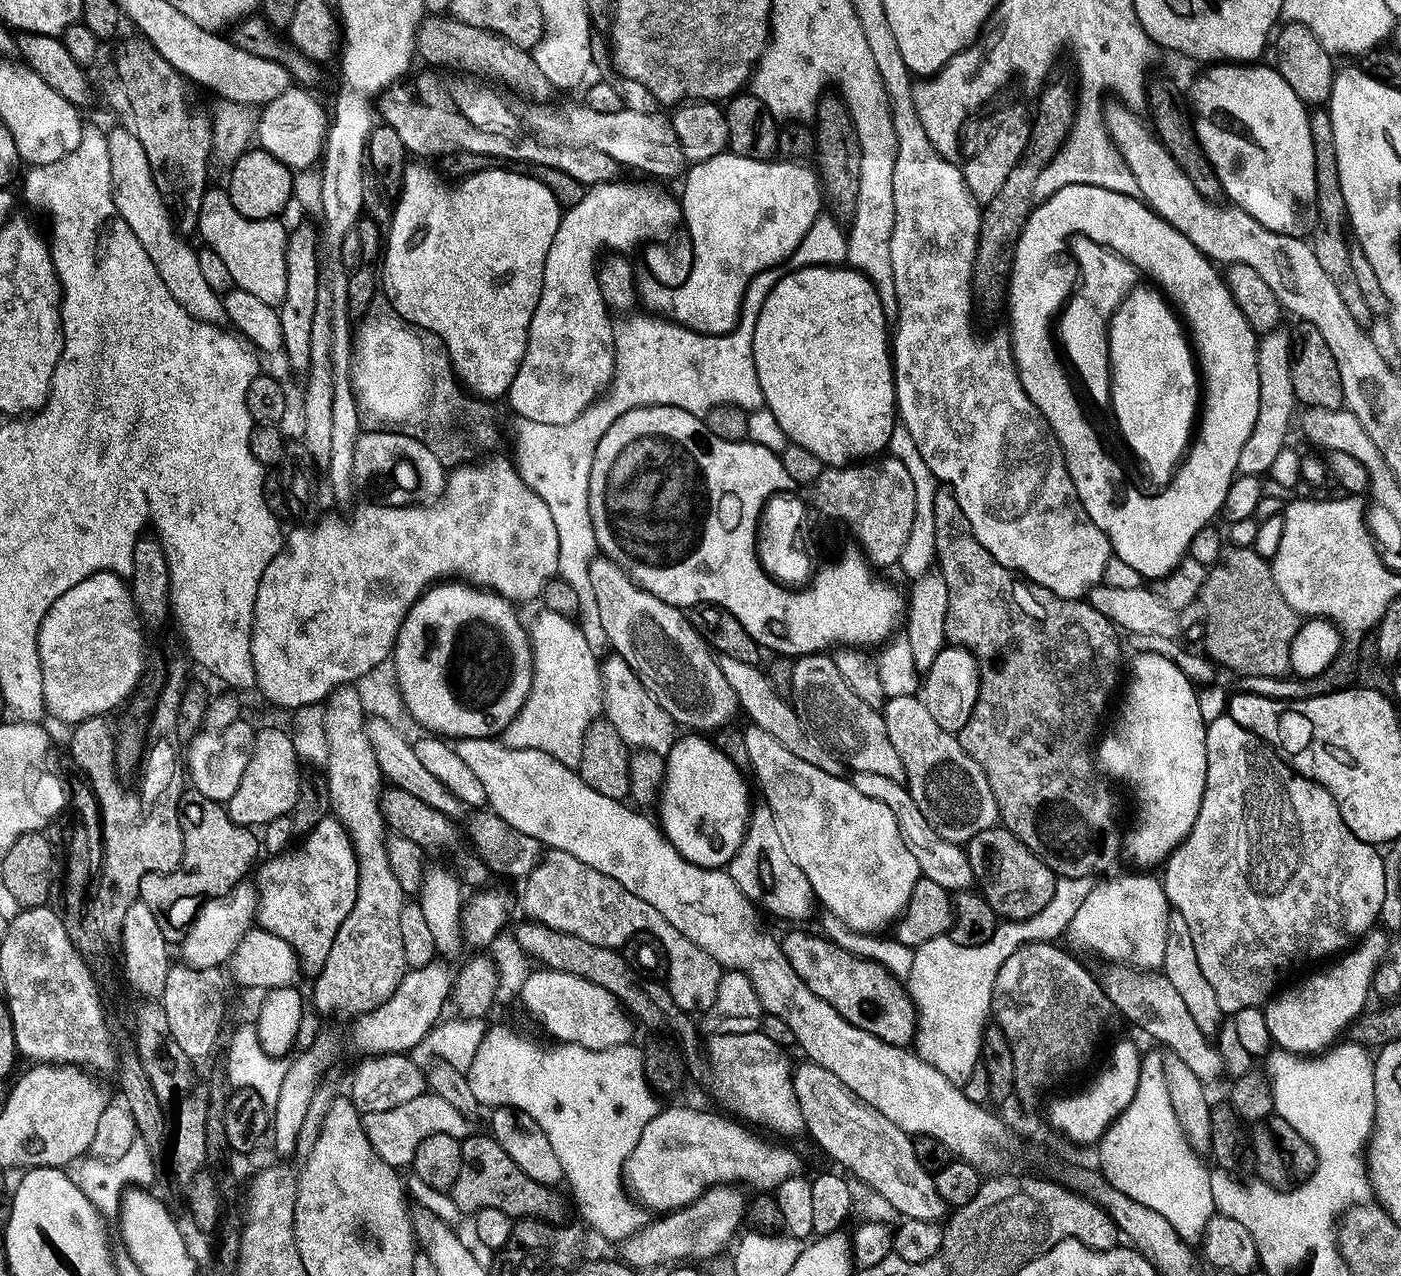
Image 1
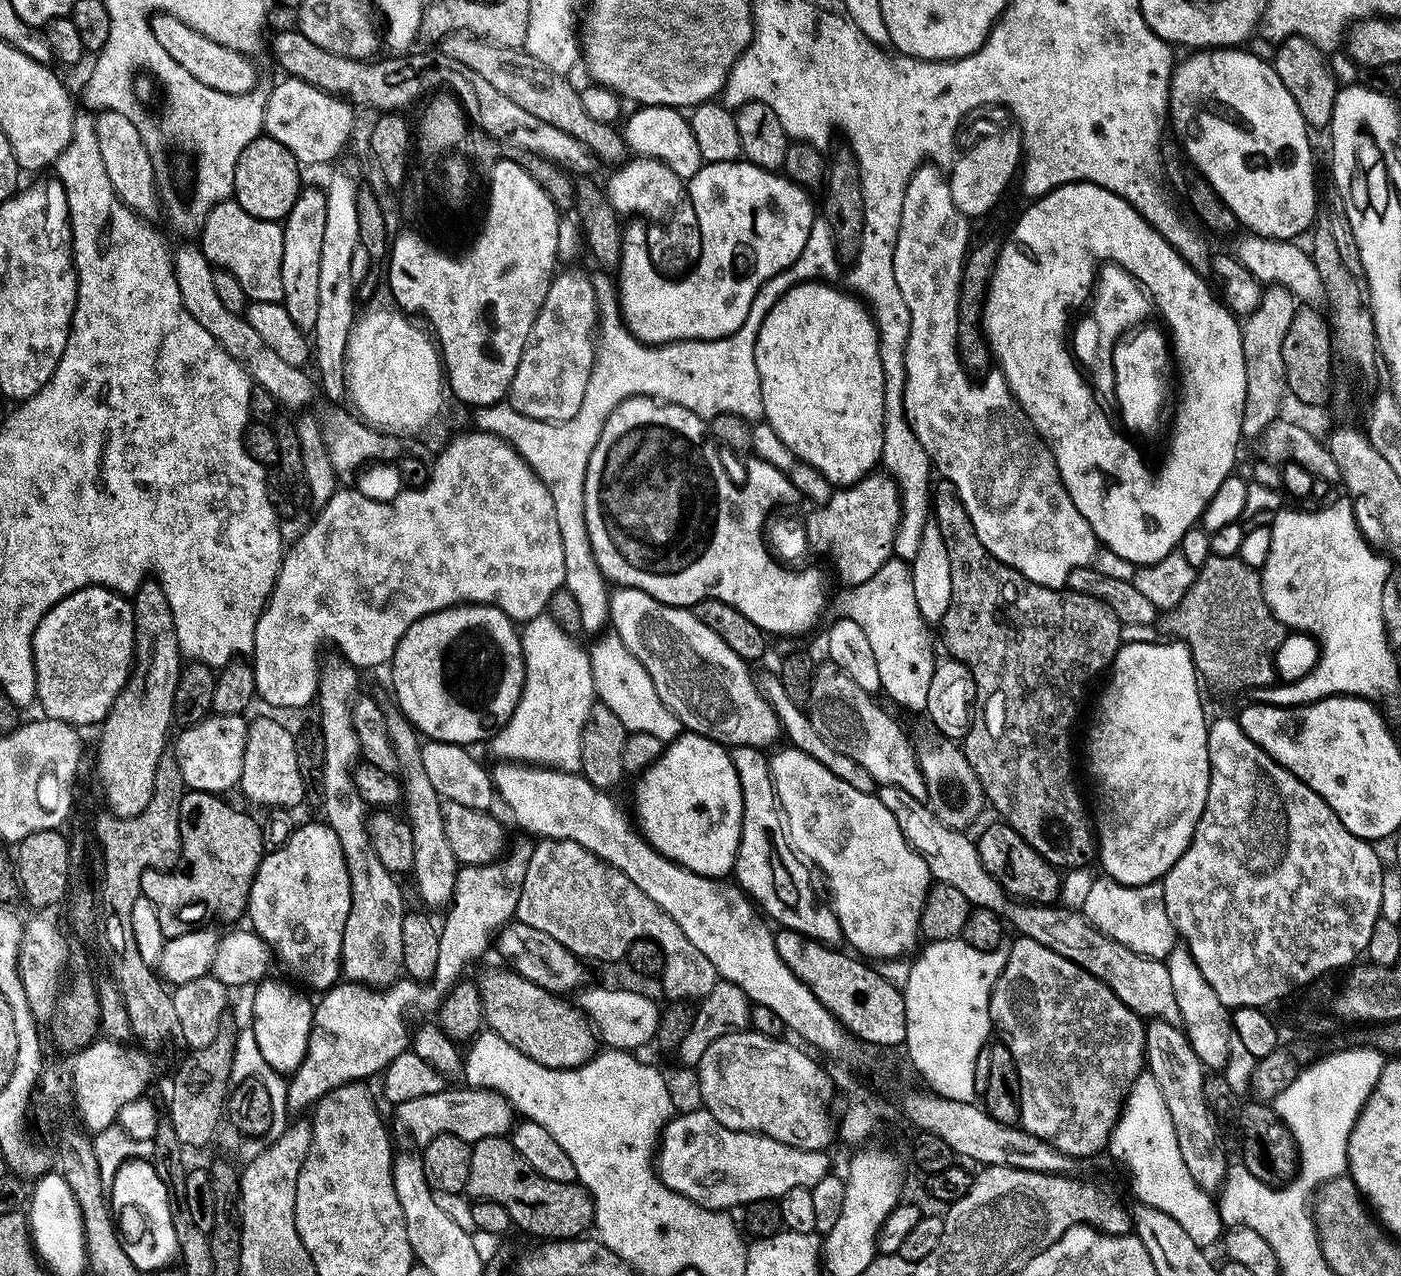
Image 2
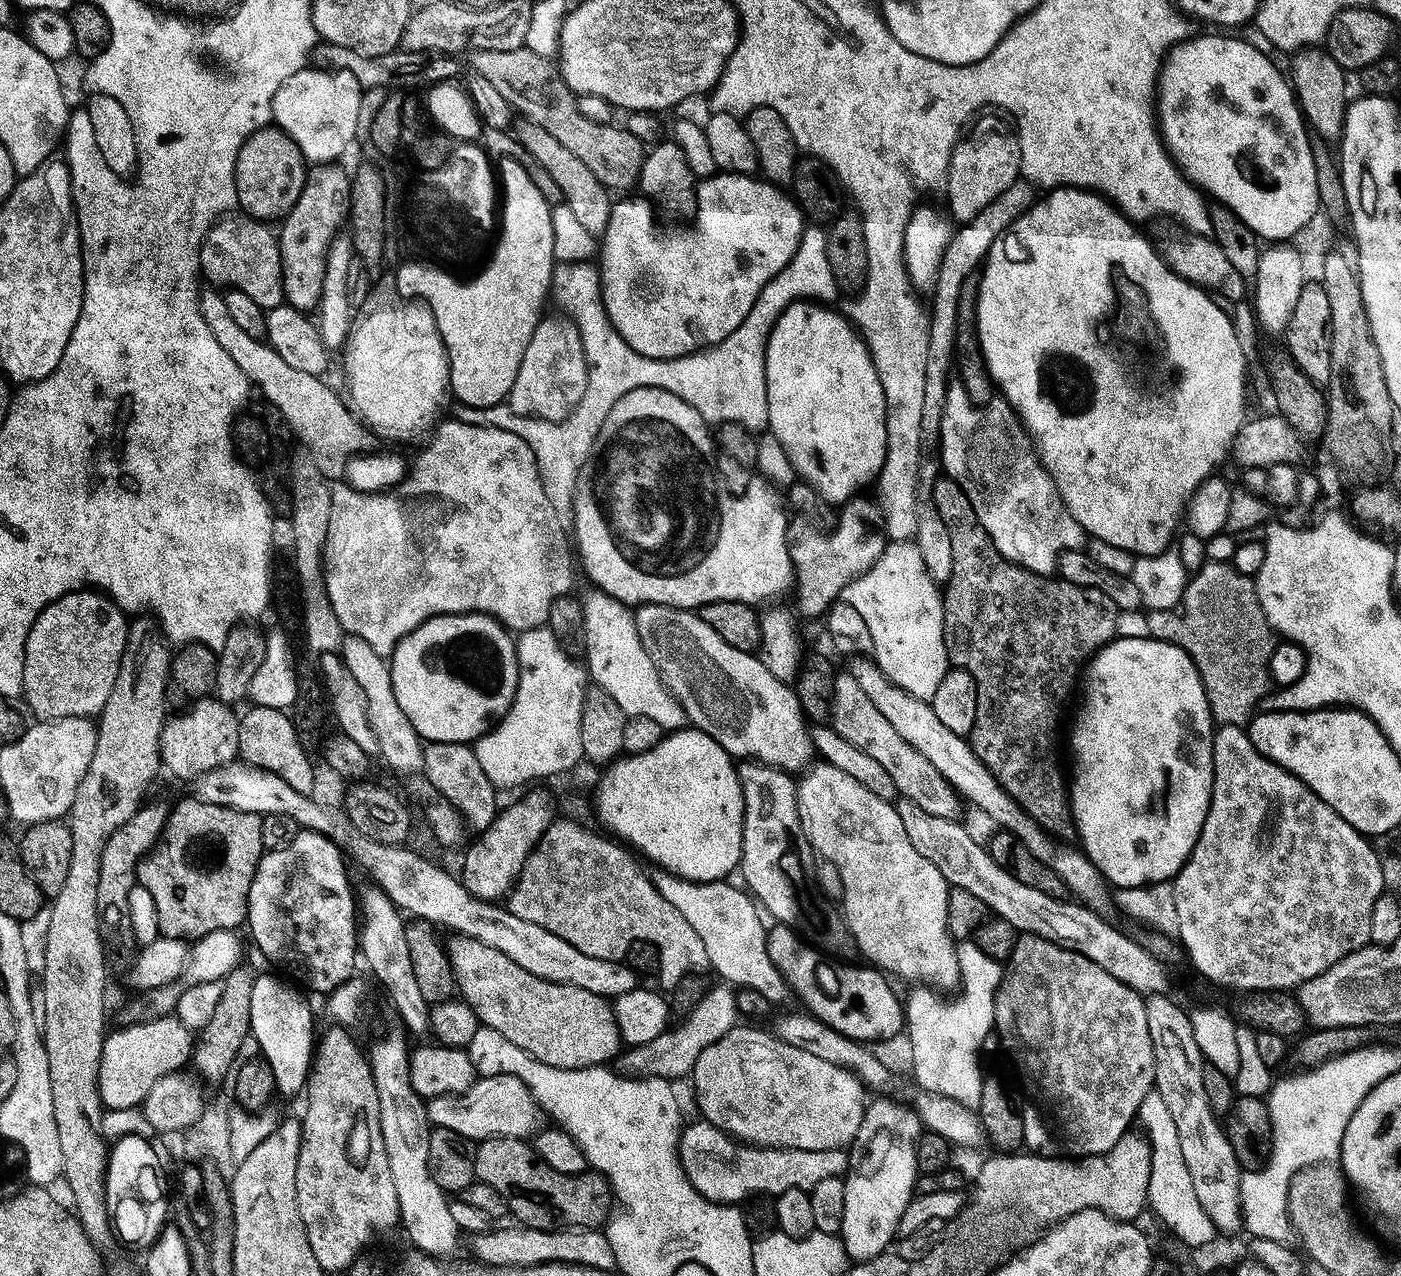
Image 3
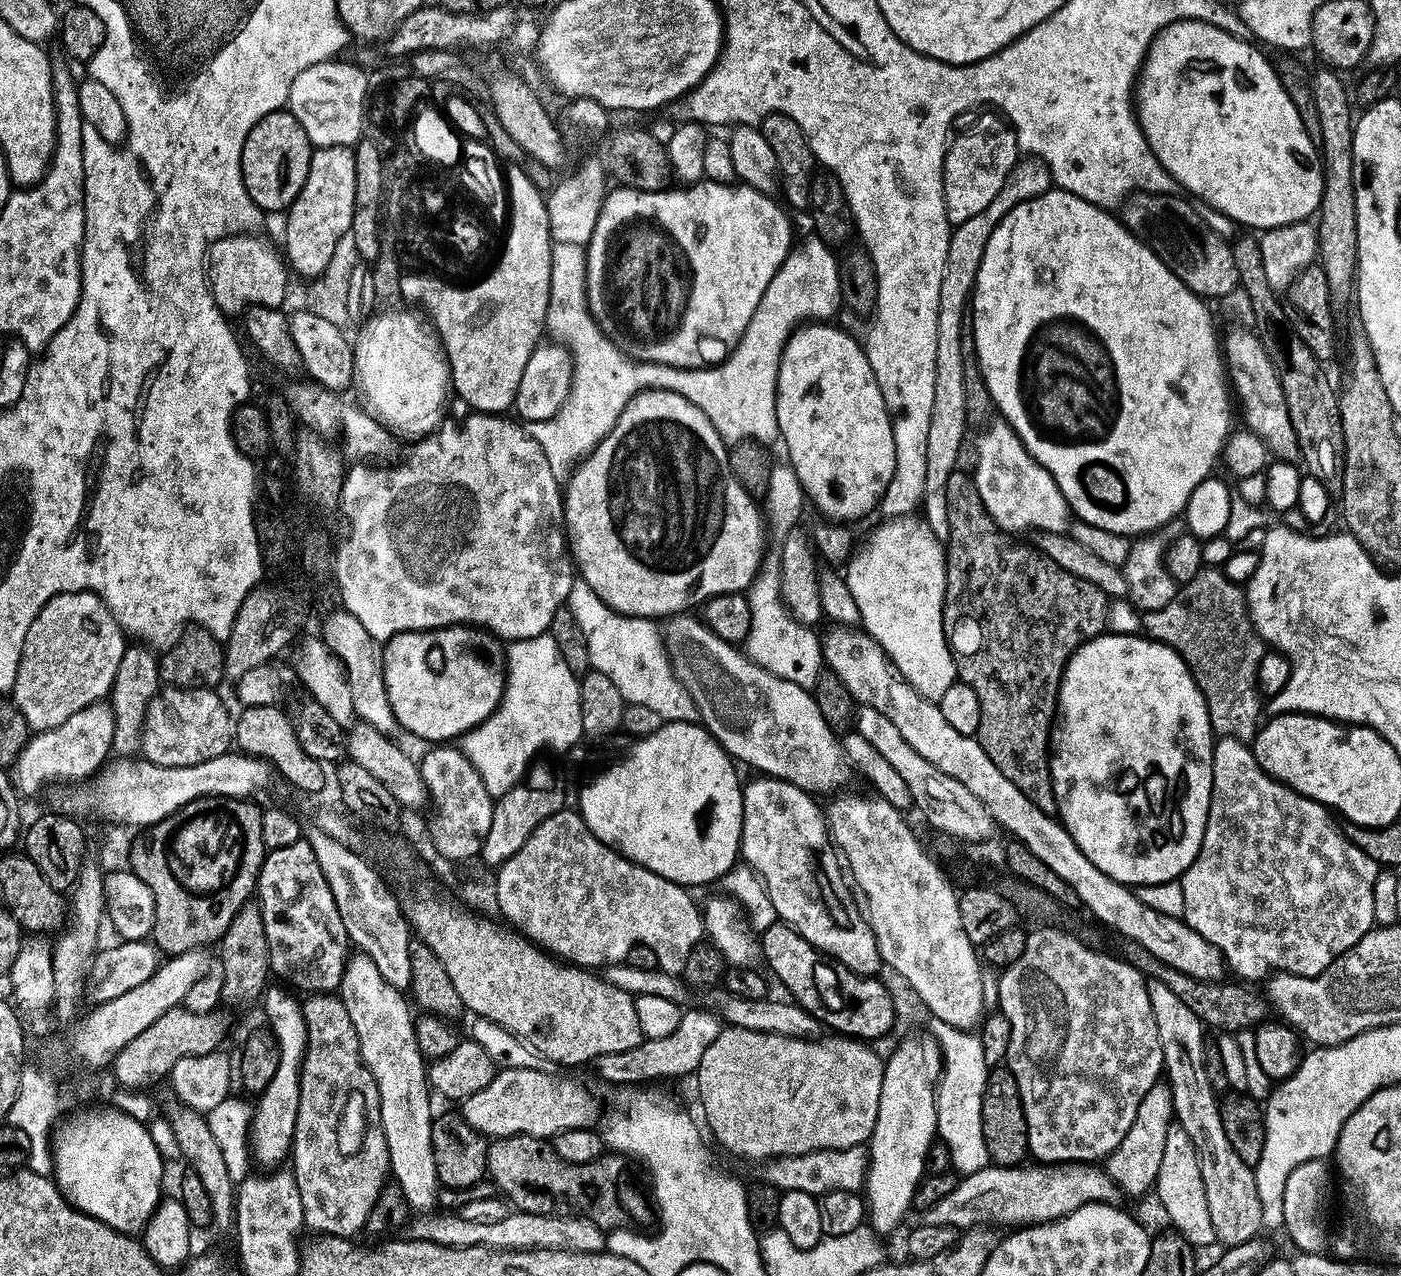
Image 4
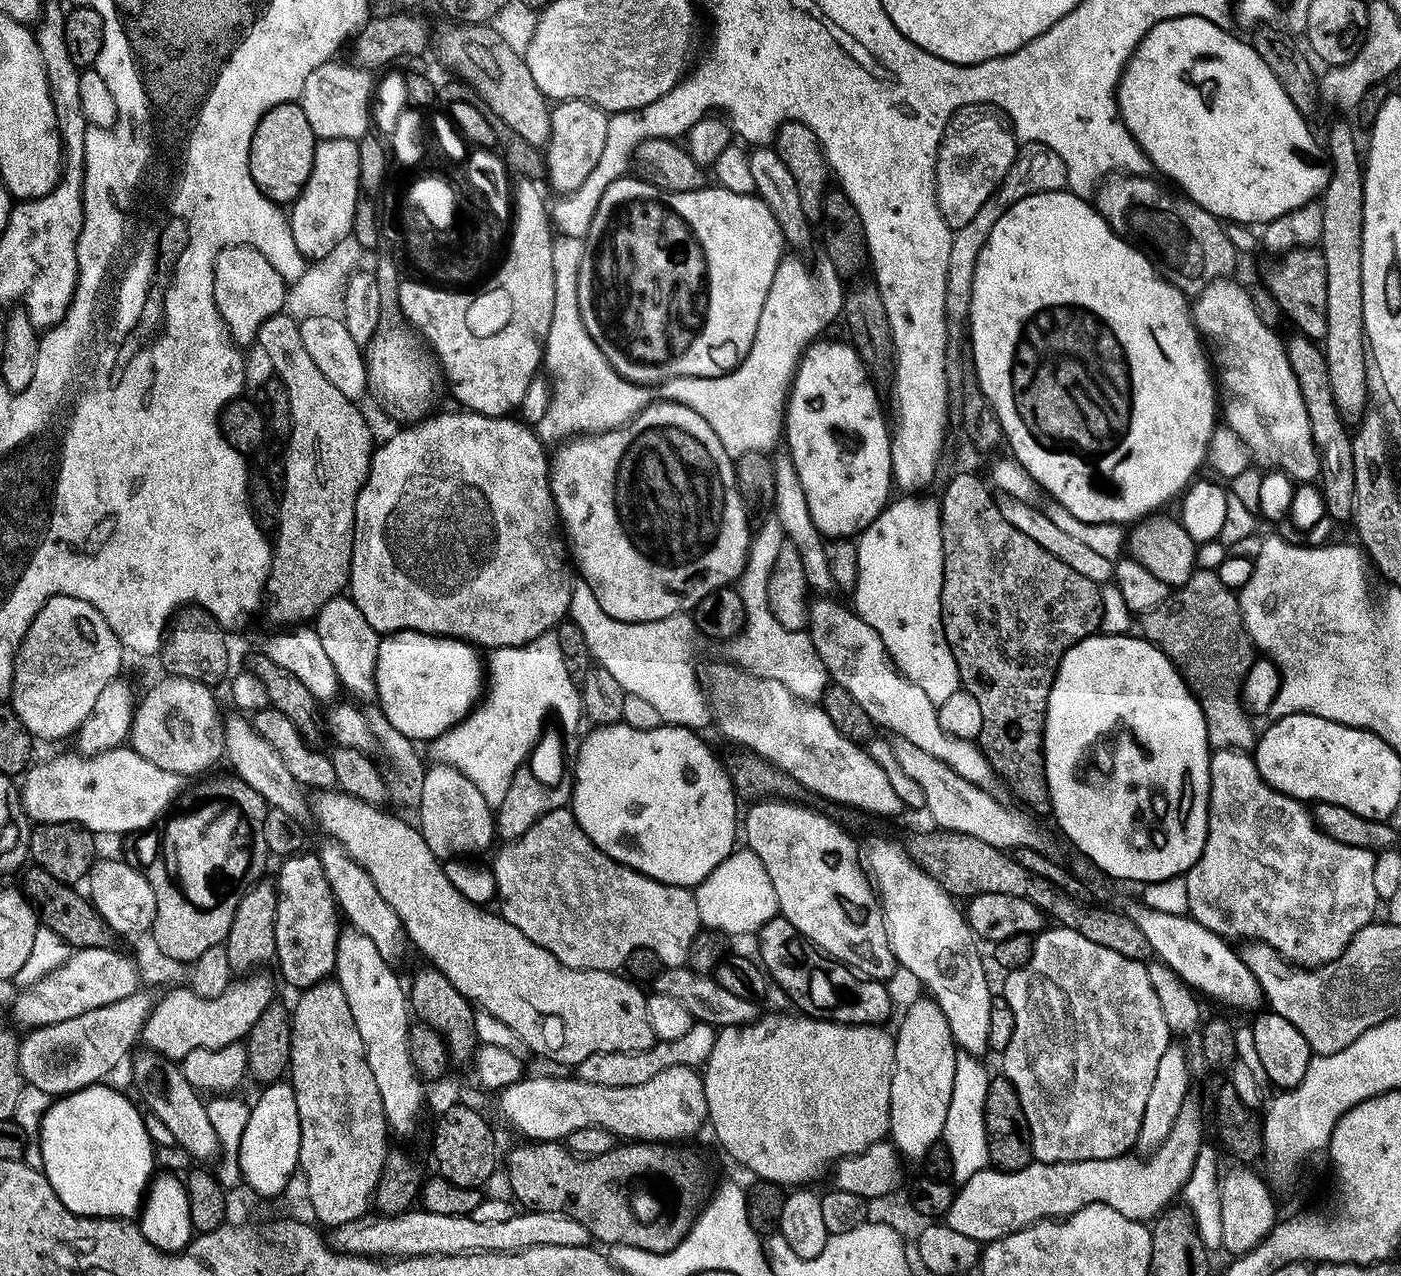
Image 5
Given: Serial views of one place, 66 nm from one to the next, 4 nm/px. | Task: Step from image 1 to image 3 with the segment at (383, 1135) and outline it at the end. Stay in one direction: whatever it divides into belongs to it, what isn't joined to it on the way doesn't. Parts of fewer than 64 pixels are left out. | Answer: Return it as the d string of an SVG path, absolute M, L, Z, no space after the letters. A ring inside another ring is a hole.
M480 1076L458 1096L435 1096L427 1101L428 1119L435 1127L454 1130L454 1134L479 1142L495 1136L528 1138L541 1127L542 1109L530 1090L513 1076Z

